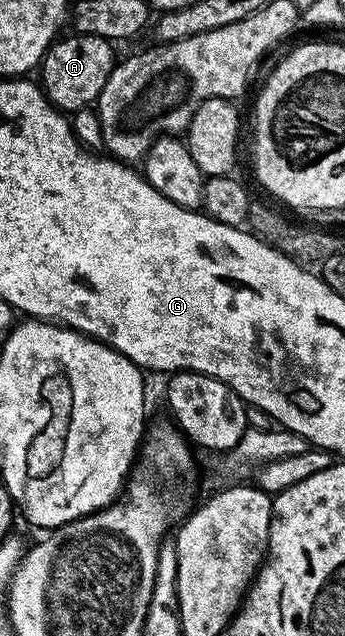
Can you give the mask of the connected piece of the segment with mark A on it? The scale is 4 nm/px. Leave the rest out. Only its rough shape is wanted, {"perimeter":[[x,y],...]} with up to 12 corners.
{"perimeter":[[111,40],[51,43],[40,83],[63,113],[97,104],[116,62]]}

